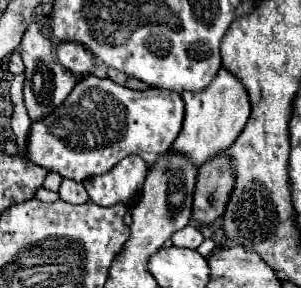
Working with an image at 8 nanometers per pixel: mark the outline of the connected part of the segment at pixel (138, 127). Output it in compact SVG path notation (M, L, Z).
M87 76L77 82L55 112L31 124L25 158L47 172L57 172L75 182L109 172L129 154L139 154L151 164L171 148L181 130L183 116L185 104L177 92L157 88L131 90L109 78Z

